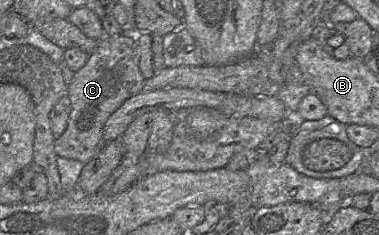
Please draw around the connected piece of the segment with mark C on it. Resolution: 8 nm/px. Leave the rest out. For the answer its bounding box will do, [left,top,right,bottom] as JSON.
[54,28,145,164]

